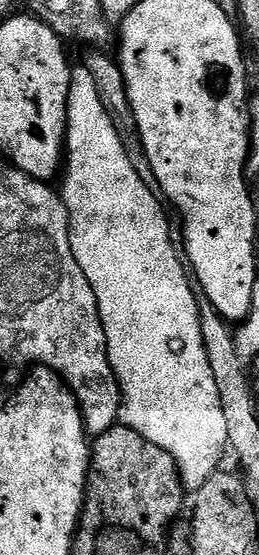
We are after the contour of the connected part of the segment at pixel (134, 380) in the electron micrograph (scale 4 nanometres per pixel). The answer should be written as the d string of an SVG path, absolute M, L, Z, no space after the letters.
M85 66L75 67L70 77L68 108L66 109L64 175L61 177L61 180L62 188L60 187L60 195L62 201L66 204L66 209L70 211L72 254L76 254L76 262L80 262L80 270L84 270L84 274L96 294L96 302L98 303L100 318L104 326L104 334L108 342L108 358L122 391L121 423L125 427L136 430L136 434L148 438L148 442L156 442L156 446L160 446L160 450L168 450L168 454L172 454L172 458L178 464L178 473L182 475L183 485L187 489L197 490L200 486L204 486L204 482L208 482L210 476L219 471L222 456L228 449L230 442L228 438L228 422L224 420L224 406L220 398L220 390L218 389L218 383L210 365L210 356L206 353L206 337L202 334L200 300L196 295L195 285L188 275L187 265L184 263L179 249L177 252L174 249L173 242L170 241L170 224L166 221L165 210L162 209L163 201L156 195L155 189L151 185L145 184L140 178L140 174L136 174L136 170L132 166L132 162L128 158L128 154L124 150L120 138L116 134L114 121L110 119L108 110L104 110L104 102L100 102L100 90L96 90L96 81L93 80L92 74L88 74Z

